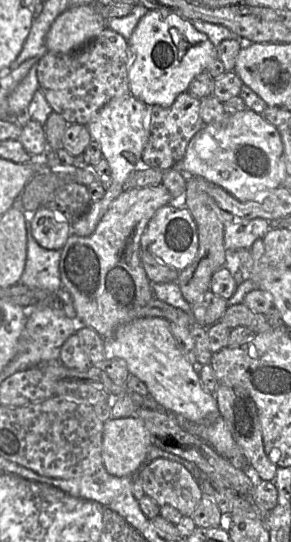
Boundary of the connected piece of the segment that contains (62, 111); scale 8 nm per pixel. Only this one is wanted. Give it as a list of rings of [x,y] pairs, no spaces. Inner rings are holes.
[[[106,27],[97,37],[81,49],[61,54],[46,51],[37,61],[39,90],[45,96],[53,112],[61,115],[68,124],[87,125],[110,100],[129,93],[128,40]]]

